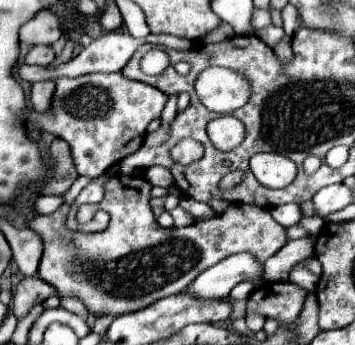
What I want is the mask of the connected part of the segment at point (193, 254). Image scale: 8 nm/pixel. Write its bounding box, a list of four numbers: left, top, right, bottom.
[30,173,288,317]

